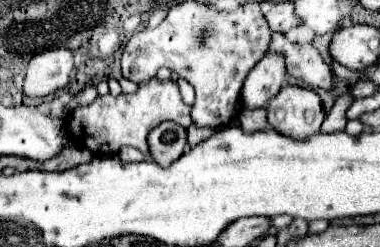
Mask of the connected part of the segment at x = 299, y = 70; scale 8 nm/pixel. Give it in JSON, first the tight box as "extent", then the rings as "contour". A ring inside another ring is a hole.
{"extent":[267,33,333,91],"contour":[[[273,33],[267,53],[283,55],[289,75],[297,81],[305,81],[311,87],[323,87],[327,91],[333,89],[333,73],[311,43],[291,43],[285,35]]]}

